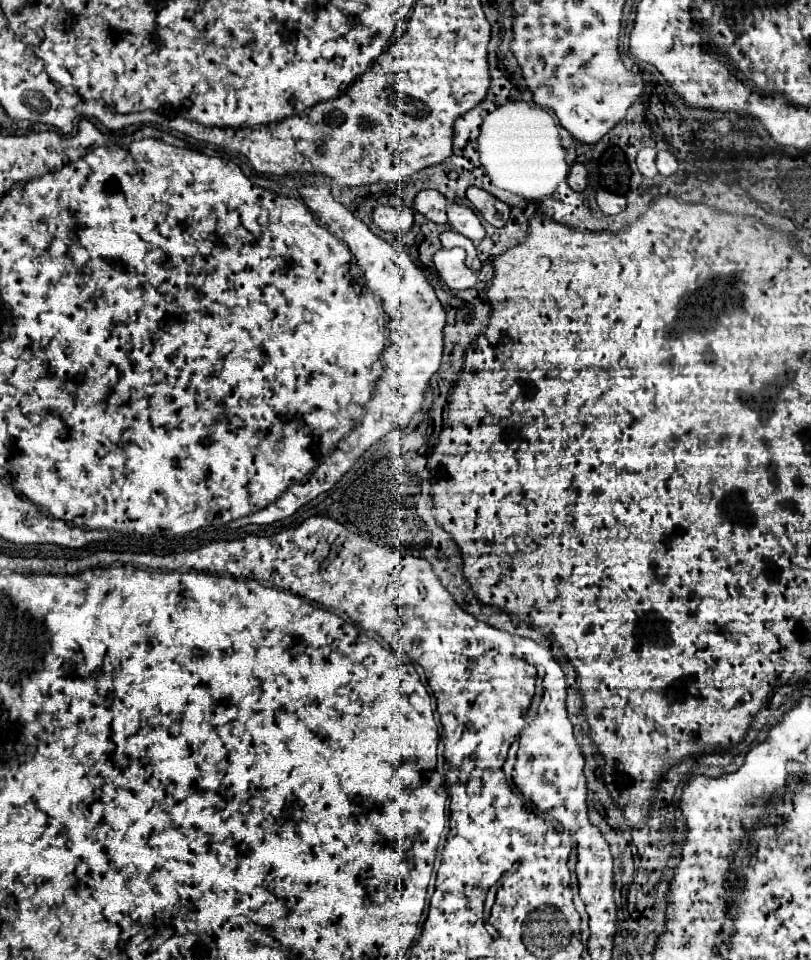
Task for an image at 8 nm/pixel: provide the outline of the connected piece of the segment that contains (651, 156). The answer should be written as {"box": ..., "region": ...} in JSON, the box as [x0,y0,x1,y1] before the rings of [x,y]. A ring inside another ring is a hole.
{"box":[636,148,658,178],"region":[[[642,148],[636,154],[636,164],[638,164],[638,170],[642,172],[642,176],[646,176],[646,178],[656,178],[658,176],[656,150],[654,148]]]}

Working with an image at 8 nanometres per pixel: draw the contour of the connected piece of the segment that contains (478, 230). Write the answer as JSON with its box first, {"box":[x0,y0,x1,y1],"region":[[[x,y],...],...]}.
{"box":[448,204,486,242],"region":[[[450,204],[448,206],[448,224],[456,232],[470,238],[472,242],[480,242],[486,236],[484,226],[480,224],[480,218],[464,204]]]}

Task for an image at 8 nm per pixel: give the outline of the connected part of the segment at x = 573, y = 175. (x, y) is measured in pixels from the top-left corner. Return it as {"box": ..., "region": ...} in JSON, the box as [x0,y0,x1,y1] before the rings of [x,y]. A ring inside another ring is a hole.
{"box":[566,164,588,192],"region":[[[572,164],[566,182],[568,182],[568,186],[570,186],[572,190],[584,192],[584,188],[586,188],[586,176],[588,176],[588,170],[586,170],[584,164]]]}

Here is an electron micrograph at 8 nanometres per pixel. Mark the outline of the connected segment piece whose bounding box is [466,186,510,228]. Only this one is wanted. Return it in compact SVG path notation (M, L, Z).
M470 186L466 190L466 198L472 202L472 206L482 214L482 218L492 224L492 226L504 226L508 216L510 216L510 206L504 204L502 200L494 198L492 194L488 194L486 190L482 188L476 188L476 186Z

